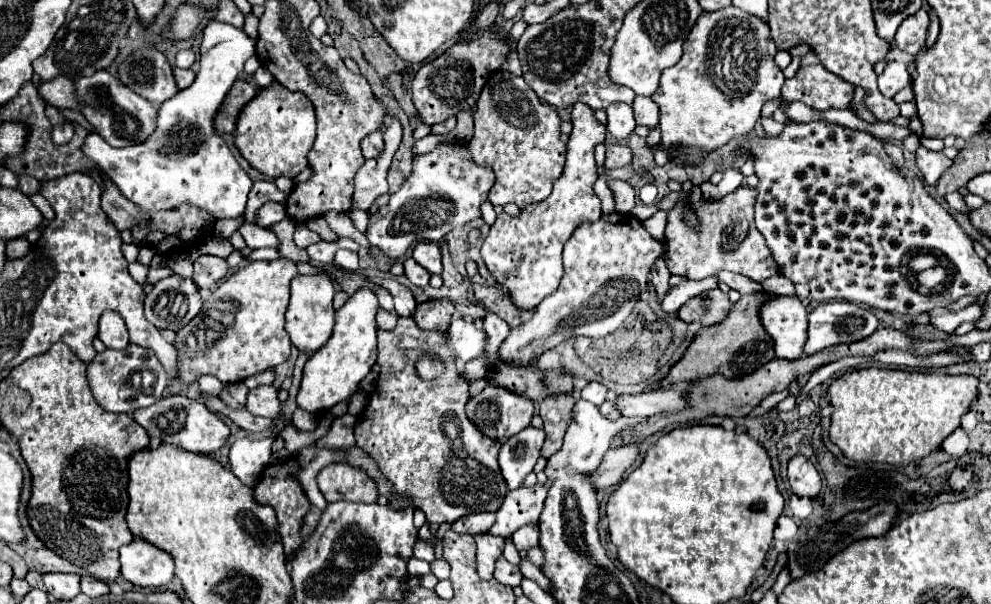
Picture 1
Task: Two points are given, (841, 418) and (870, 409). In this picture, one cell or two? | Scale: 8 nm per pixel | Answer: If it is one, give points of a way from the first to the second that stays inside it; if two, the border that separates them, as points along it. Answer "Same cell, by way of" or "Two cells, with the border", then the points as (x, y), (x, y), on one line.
Same cell, by way of (853, 400)

